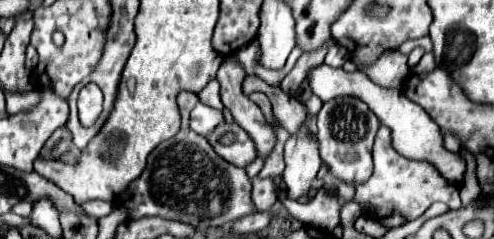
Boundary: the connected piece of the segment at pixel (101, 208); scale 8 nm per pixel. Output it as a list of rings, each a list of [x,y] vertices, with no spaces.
[[[88,200],[88,202],[84,202],[84,204],[80,204],[82,206],[82,210],[86,212],[86,214],[90,214],[92,218],[102,218],[102,216],[108,216],[110,212],[112,212],[112,202],[106,202],[106,200]]]

